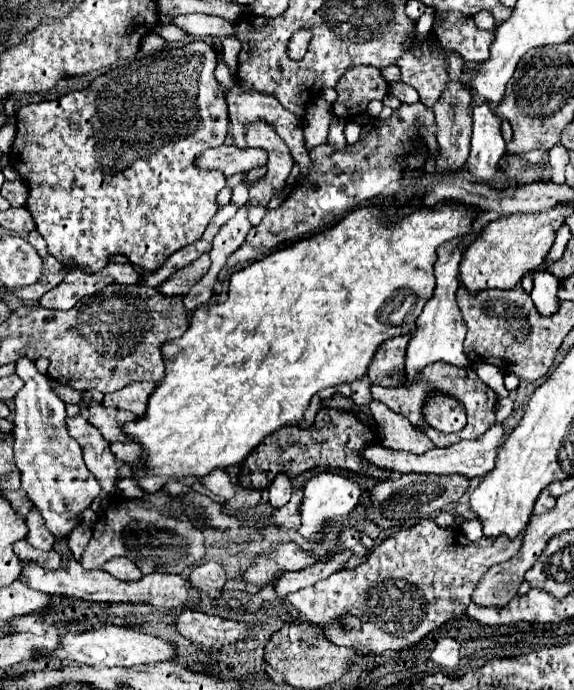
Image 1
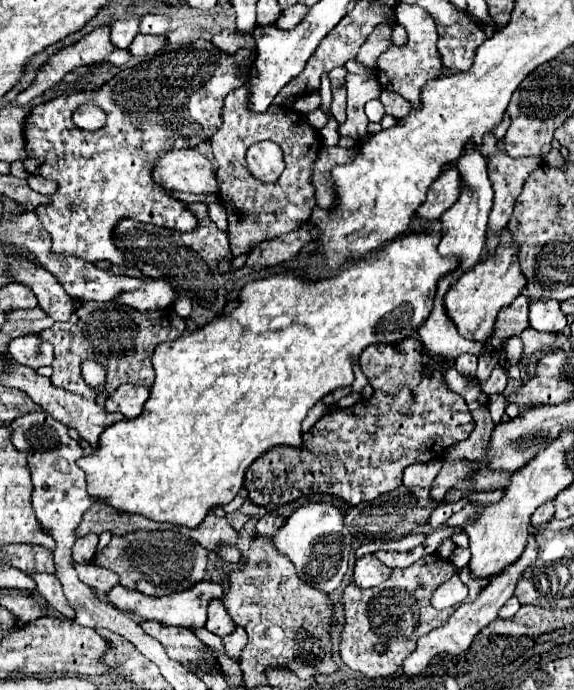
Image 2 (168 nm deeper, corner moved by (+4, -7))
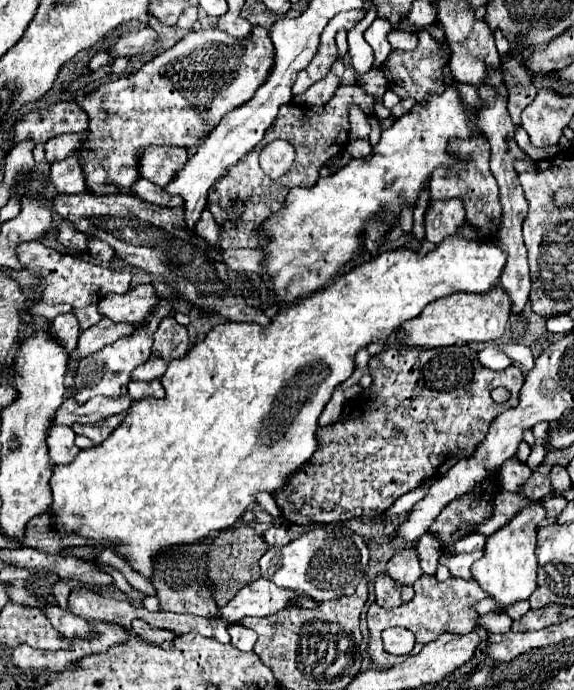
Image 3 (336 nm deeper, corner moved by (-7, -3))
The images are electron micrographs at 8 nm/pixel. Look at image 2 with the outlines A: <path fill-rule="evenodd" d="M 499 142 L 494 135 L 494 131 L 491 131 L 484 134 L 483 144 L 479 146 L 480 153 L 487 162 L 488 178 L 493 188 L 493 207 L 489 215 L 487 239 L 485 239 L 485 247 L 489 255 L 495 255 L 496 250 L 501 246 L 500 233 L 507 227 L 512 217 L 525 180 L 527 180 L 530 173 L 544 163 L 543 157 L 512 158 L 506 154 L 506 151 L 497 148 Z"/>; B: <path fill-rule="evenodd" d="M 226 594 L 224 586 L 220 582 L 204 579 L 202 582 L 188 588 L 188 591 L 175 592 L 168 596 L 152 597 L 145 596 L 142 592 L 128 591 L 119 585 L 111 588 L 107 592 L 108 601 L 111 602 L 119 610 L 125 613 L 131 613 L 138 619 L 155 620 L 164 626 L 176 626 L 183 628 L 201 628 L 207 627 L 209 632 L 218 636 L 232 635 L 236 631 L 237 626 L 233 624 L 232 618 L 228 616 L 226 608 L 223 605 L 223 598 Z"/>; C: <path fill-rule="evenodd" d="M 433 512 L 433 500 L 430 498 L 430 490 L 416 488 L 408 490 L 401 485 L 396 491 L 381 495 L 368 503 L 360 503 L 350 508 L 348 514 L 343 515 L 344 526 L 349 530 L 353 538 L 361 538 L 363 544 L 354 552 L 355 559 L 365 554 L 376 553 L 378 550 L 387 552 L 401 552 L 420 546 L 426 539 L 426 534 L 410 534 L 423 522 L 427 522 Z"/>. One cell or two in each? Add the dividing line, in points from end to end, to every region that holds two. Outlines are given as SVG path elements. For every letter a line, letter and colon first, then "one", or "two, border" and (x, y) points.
A: one
B: two, border (222, 601), (215, 599), (208, 605), (207, 626)
C: two, border (410, 534), (396, 539), (372, 539), (368, 542), (363, 542)

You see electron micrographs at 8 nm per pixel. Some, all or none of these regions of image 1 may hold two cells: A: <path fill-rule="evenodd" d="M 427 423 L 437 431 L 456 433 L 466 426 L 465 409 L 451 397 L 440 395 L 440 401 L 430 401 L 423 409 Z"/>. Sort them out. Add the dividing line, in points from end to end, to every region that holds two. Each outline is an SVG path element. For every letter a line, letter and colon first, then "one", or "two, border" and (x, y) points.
A: one

